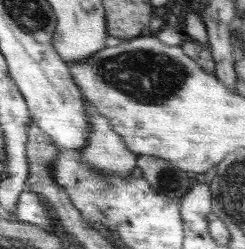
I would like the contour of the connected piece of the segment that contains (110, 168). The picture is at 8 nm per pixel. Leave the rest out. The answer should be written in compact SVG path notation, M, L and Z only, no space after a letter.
M83 99L90 117L90 139L79 151L82 163L88 163L102 175L131 177L137 166L137 155L129 150L122 136L113 130L113 124L96 110L88 99Z

